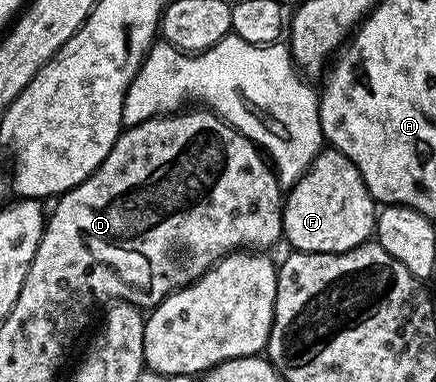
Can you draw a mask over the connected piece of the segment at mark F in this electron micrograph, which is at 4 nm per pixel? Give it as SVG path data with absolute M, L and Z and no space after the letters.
M323 148L312 164L300 176L296 185L289 187L282 207L282 232L295 251L304 254L339 254L357 246L367 245L376 230L376 203L368 192L356 164L339 150Z

